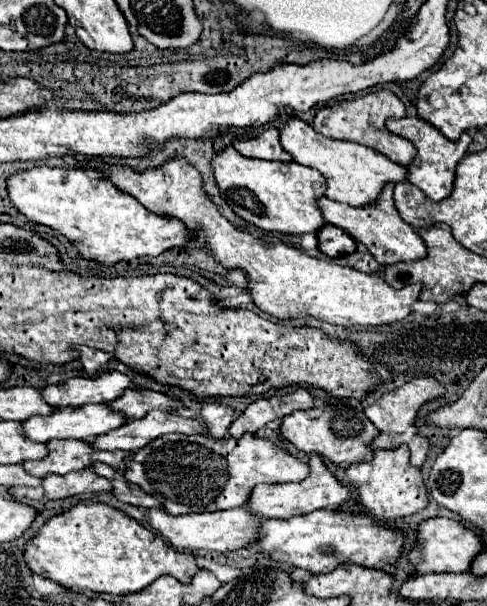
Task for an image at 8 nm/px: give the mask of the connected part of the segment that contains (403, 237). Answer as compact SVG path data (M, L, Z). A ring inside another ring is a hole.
M394 183L384 185L378 201L374 201L372 205L364 205L364 207L348 207L344 203L336 203L336 201L330 201L326 197L322 197L322 201L318 201L318 207L320 207L326 223L332 223L332 225L348 231L350 237L364 243L366 249L372 253L372 257L380 265L392 265L392 263L400 263L400 261L422 259L426 255L426 245L416 235L416 231L400 219L398 209L394 207L392 191L394 191Z

